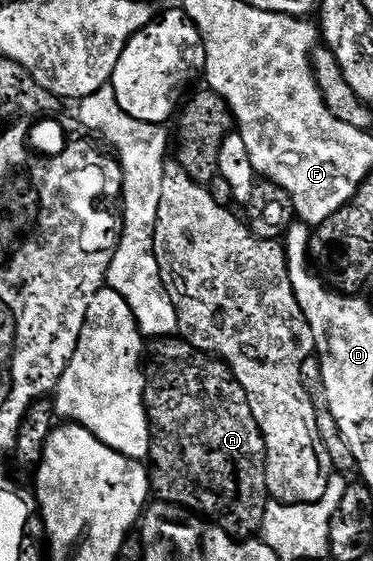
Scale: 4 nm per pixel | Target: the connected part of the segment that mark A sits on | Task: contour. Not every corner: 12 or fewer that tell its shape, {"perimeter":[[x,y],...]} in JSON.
{"perimeter":[[145,354],[154,497],[262,531],[267,449],[230,366]]}

